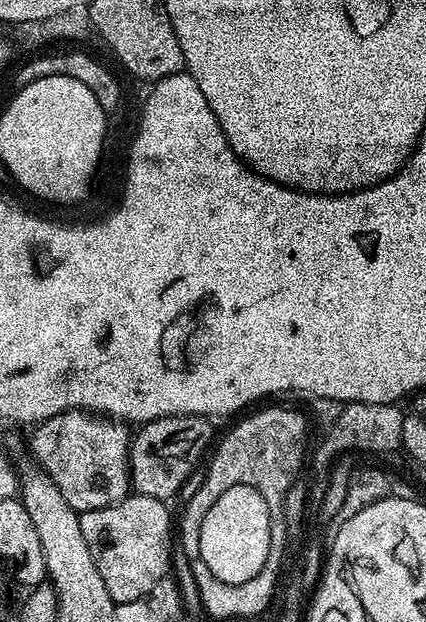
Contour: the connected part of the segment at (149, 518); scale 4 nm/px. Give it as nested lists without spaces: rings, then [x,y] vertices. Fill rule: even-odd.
[[[130,494],[125,499],[115,502],[106,508],[99,510],[91,510],[90,512],[80,513],[81,529],[83,530],[83,538],[87,538],[87,546],[91,550],[91,554],[95,558],[95,566],[99,566],[99,574],[103,578],[103,586],[107,586],[107,594],[111,594],[114,605],[126,604],[127,602],[135,602],[136,600],[145,600],[150,595],[154,586],[161,579],[170,575],[169,571],[169,512],[166,501],[156,500],[155,498],[147,498],[146,496],[138,496]]]

